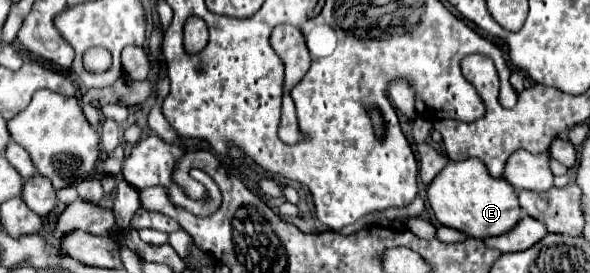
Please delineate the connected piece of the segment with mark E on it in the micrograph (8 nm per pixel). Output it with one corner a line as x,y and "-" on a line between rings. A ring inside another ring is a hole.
479,160
447,162
447,166
429,184
427,198
439,224
455,228
471,238
501,236
523,218
515,188
511,188
503,178
495,180
487,176
487,170

